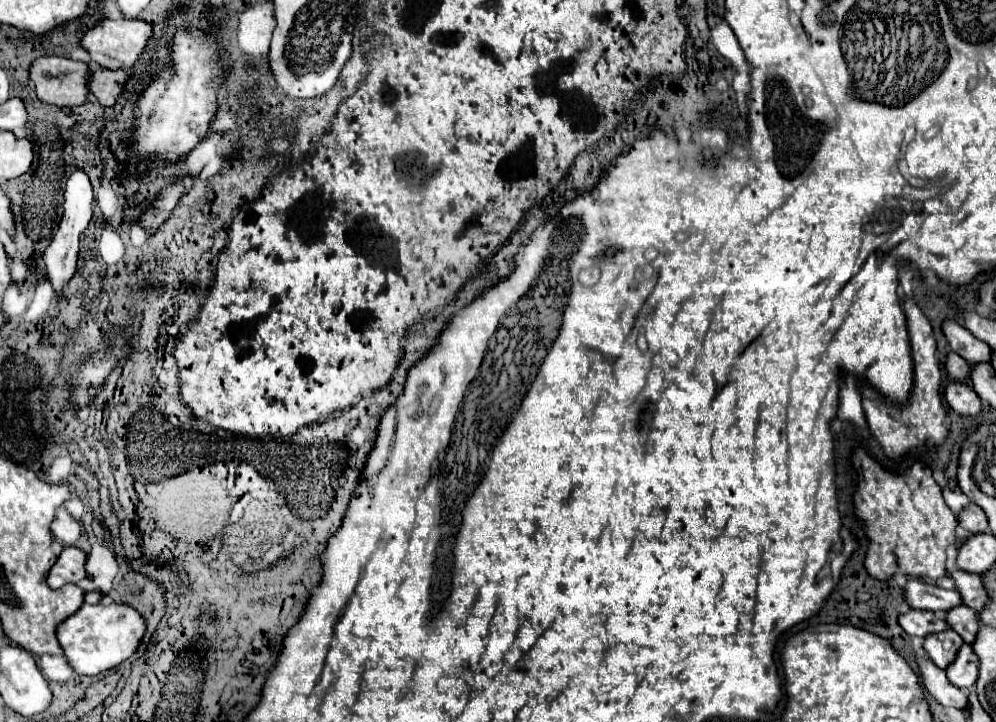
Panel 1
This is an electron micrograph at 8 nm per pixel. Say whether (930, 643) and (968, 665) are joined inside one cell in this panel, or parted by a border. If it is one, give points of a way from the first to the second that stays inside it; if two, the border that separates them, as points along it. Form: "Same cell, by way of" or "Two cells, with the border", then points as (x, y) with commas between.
Two cells, with the border (945, 670), (948, 665), (954, 662), (963, 642)

